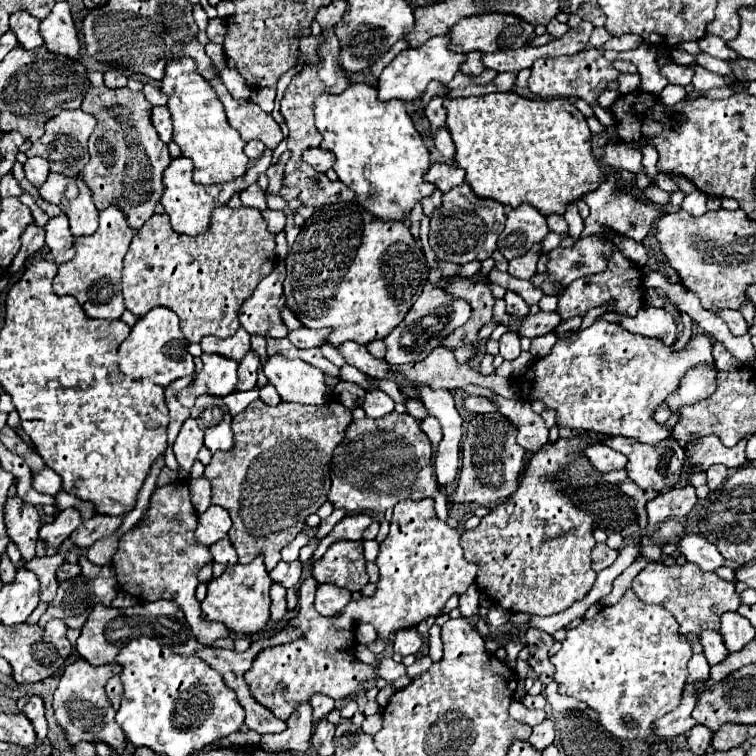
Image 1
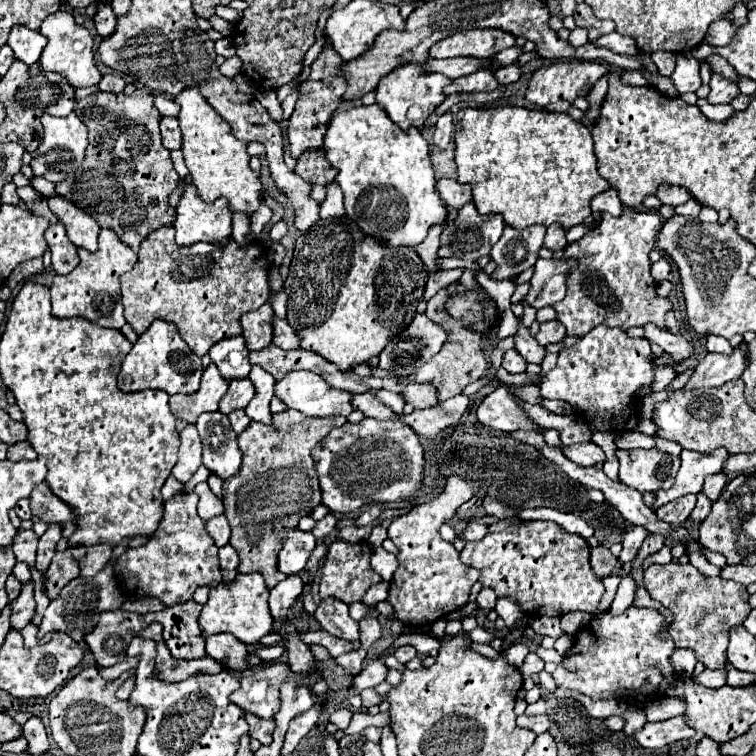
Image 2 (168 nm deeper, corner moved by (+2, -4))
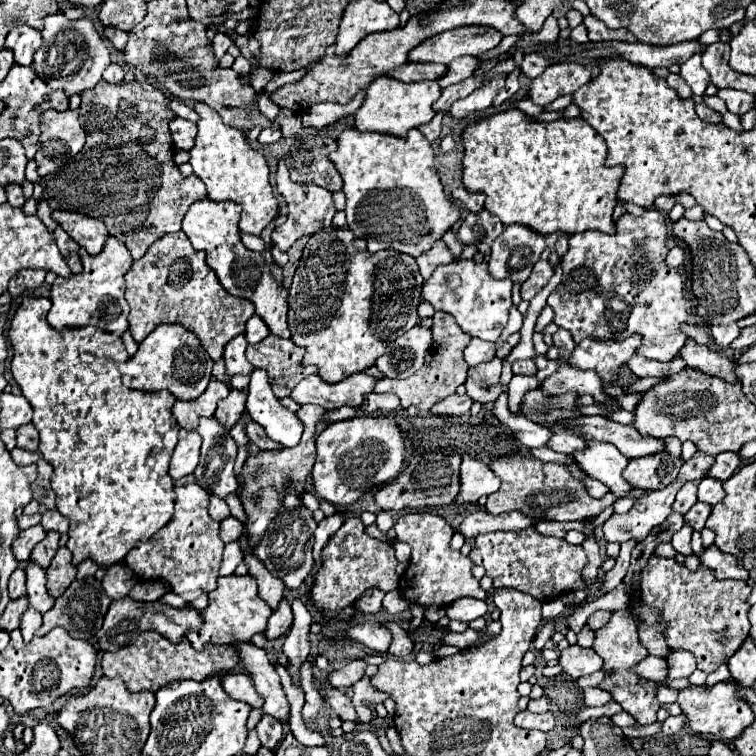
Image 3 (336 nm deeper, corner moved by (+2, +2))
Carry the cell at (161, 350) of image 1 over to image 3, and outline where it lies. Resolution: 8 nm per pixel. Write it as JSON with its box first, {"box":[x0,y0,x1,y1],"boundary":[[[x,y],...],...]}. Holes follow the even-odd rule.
{"box":[122,324,214,400],"boundary":[[[160,324],[140,342],[138,352],[124,364],[122,384],[134,390],[168,390],[178,400],[194,400],[208,386],[212,366],[214,360],[206,354],[194,332],[186,330],[182,324]]]}

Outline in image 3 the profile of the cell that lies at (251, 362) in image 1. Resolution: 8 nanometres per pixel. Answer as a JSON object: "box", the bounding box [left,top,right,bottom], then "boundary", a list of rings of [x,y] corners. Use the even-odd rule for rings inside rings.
{"box":[216,388,248,428],"boundary":[[[230,388],[230,394],[218,402],[216,418],[218,418],[220,422],[224,422],[226,426],[232,428],[232,426],[238,422],[238,416],[244,412],[246,396],[248,396],[248,390]]]}

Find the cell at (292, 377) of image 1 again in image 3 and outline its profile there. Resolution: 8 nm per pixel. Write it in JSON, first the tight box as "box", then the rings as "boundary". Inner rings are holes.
{"box":[292,372,376,410],"boundary":[[[364,372],[352,374],[336,384],[324,382],[318,374],[306,376],[292,390],[292,400],[302,404],[318,404],[326,410],[336,410],[342,406],[360,406],[364,396],[374,390],[376,380]]]}

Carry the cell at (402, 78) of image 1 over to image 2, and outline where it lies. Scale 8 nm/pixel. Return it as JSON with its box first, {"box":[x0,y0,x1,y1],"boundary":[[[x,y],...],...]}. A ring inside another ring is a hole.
{"box":[376,64,452,130],"boundary":[[[402,64],[396,70],[392,70],[388,76],[384,76],[376,86],[376,104],[386,110],[390,120],[400,126],[402,130],[408,128],[420,128],[426,118],[444,102],[444,86],[448,86],[452,80],[442,74],[422,74],[420,64]]]}

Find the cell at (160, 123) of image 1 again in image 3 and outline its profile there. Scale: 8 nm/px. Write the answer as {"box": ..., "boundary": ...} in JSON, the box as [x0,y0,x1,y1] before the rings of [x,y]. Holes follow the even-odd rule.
{"box":[168,118,196,150],"boundary":[[[172,118],[168,122],[174,146],[180,150],[190,150],[194,146],[194,136],[196,136],[196,124],[184,118]]]}

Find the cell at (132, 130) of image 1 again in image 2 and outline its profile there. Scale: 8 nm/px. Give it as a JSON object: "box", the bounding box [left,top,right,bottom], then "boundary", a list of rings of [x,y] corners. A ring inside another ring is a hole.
{"box":[54,88,180,252],"boundary":[[[138,88],[132,96],[94,92],[84,100],[80,100],[74,106],[74,110],[88,128],[90,144],[86,148],[86,158],[78,168],[78,172],[58,182],[54,194],[70,200],[74,206],[88,212],[102,228],[114,230],[128,248],[138,252],[140,242],[146,238],[146,234],[154,232],[156,228],[174,224],[174,206],[168,204],[168,196],[180,182],[170,160],[170,150],[162,146],[160,128],[158,128],[162,116],[154,106],[154,96],[144,88]]]}

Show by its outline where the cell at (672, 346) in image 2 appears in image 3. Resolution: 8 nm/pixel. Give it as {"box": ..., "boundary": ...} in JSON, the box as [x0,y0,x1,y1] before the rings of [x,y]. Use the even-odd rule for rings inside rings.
{"box":[680,338,738,382],"boundary":[[[688,338],[686,344],[682,346],[680,358],[690,368],[696,368],[700,372],[706,372],[706,374],[730,380],[730,382],[738,382],[738,378],[734,376],[734,362],[728,356],[714,352],[708,346],[700,346],[692,338]]]}

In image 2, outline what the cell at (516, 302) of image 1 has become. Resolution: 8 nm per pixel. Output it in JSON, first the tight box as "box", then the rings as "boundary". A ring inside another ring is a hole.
{"box":[514,320,546,364],"boundary":[[[522,320],[518,322],[518,334],[514,336],[514,342],[516,342],[518,354],[522,354],[522,358],[524,358],[526,362],[530,362],[530,364],[542,364],[542,360],[544,360],[544,356],[546,356],[546,350],[544,350],[544,346],[540,346],[540,344],[532,338],[530,330],[522,324]]]}

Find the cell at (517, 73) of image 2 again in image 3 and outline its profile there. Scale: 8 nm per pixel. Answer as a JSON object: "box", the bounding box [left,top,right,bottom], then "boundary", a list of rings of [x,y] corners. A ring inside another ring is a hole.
{"box":[520,54,552,78],"boundary":[[[526,54],[522,64],[520,64],[520,70],[522,70],[522,74],[526,78],[536,78],[536,76],[540,76],[544,72],[544,68],[548,64],[552,64],[552,62],[542,54]]]}

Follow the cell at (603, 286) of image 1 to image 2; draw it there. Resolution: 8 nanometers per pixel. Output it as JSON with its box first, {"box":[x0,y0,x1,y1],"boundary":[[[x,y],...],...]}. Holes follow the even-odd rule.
{"box":[554,210,672,338],"boundary":[[[624,210],[622,216],[614,218],[610,214],[602,214],[602,222],[594,224],[578,242],[568,244],[564,250],[564,258],[574,258],[578,266],[570,270],[566,280],[566,296],[564,300],[554,304],[556,320],[560,320],[566,326],[568,336],[582,338],[586,332],[590,332],[598,324],[618,326],[622,330],[628,330],[632,326],[646,326],[648,322],[666,328],[666,312],[672,310],[670,298],[658,296],[658,282],[650,274],[650,252],[656,246],[658,230],[662,228],[662,218],[656,212],[650,214],[638,214],[636,210]]]}

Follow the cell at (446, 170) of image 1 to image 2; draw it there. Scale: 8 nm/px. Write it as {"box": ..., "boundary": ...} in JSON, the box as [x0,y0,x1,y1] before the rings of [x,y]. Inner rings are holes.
{"box":[436,180,472,208],"boundary":[[[438,180],[436,190],[446,206],[462,208],[466,202],[472,202],[472,190],[470,184],[458,184],[456,180]]]}

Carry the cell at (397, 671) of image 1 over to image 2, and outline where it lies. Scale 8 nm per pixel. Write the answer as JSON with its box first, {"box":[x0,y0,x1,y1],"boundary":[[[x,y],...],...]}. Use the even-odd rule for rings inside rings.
{"box":[352,660,386,690],"boundary":[[[372,660],[370,664],[366,664],[356,676],[352,676],[352,686],[356,690],[364,690],[364,688],[374,688],[376,684],[384,682],[386,678],[386,664],[380,660]]]}

